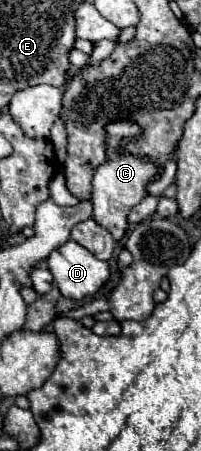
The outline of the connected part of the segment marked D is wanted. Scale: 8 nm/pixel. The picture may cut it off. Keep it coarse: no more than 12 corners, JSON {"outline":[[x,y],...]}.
{"outline":[[75,241],[53,249],[47,265],[61,295],[97,293],[111,275]]}

